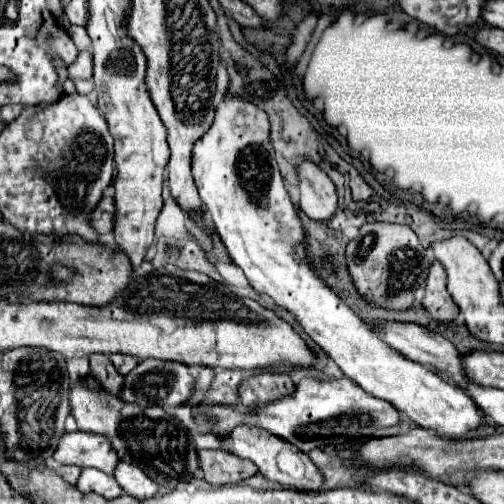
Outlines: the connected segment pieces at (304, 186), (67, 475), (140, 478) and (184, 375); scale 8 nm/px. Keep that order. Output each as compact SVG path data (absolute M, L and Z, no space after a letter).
M302 160L296 166L300 188L300 210L314 220L328 220L336 210L336 188L326 172L312 162Z
M56 466L56 472L58 472L64 480L68 480L68 484L76 484L82 468L78 468L78 466Z
M118 462L114 468L114 478L116 482L122 486L122 490L138 500L146 500L150 496L158 496L160 494L160 486L150 482L148 476L136 468L134 464L126 464L126 462Z
M146 358L138 362L138 366L126 374L126 382L118 394L122 402L136 402L138 406L162 406L162 408L178 408L184 406L186 400L194 394L194 376L188 372L186 364L170 362L170 360L156 360Z

